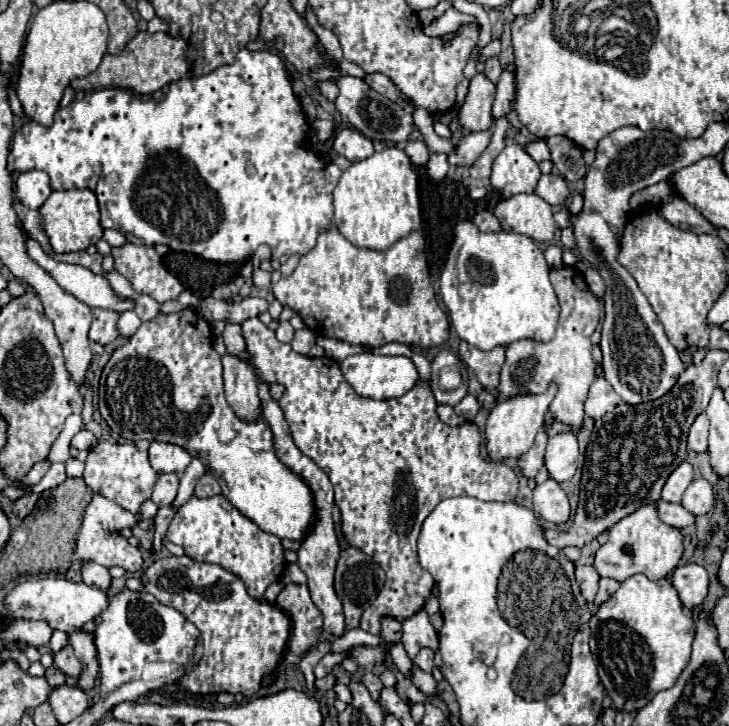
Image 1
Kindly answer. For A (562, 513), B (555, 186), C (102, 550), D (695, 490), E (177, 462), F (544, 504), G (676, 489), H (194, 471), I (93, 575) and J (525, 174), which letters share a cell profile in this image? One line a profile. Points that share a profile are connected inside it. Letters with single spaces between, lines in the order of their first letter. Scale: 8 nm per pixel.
A F
B
C
D
E
G
H
I
J

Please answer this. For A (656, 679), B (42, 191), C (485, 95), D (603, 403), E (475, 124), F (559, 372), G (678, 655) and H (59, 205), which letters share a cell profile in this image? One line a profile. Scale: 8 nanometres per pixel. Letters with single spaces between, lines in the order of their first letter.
A G
B
C E
D
F
H

